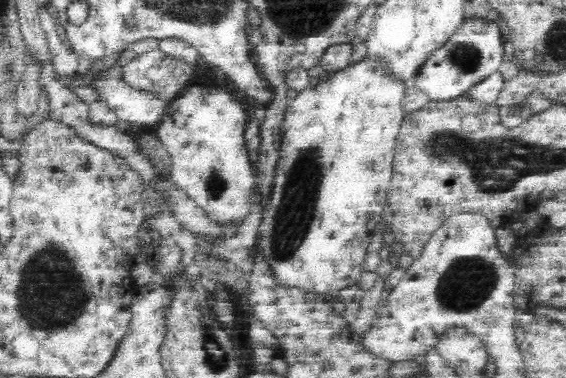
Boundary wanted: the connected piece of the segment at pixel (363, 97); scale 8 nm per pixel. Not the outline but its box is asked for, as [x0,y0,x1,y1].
[254,55,405,300]

